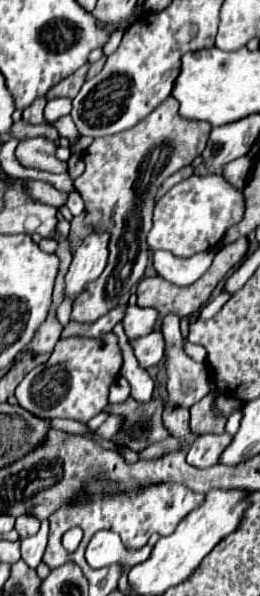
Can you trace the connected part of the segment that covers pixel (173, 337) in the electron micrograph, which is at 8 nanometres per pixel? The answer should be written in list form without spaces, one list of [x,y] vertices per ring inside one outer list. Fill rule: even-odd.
[[[166,314],[162,332],[166,338],[164,354],[168,356],[168,402],[176,406],[192,406],[210,392],[206,366],[194,362],[184,354],[180,318],[176,318],[174,314]]]

